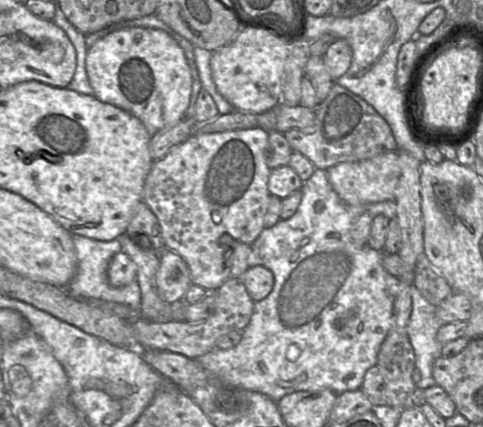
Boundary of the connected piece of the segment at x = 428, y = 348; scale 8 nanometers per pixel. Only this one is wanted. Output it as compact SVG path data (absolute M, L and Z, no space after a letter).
M414 286L410 287L412 310L407 333L415 354L415 368L420 370L421 380L416 384L418 391L436 385L432 376L434 361L441 355L442 345L436 335L441 322L436 307L430 304Z

